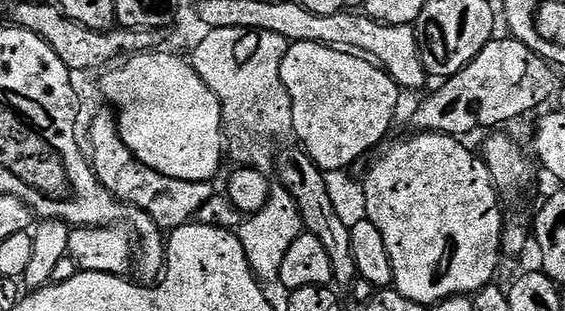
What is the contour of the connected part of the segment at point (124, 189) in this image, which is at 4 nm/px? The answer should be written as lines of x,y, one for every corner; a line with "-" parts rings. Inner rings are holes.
113,110
95,113
90,123
88,158
96,177
110,195
135,211
148,213
148,217
152,217
152,221
156,221
163,229
182,227
191,222
197,216
194,214
214,195
213,182
180,181
176,177
164,177
164,173
156,173
156,169
138,160
120,137

